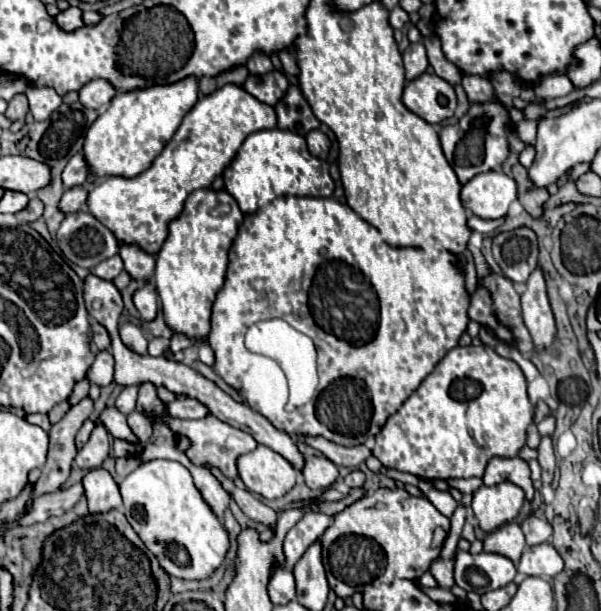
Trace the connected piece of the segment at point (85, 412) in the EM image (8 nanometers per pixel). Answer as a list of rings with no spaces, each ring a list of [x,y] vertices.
[[[86,397],[78,405],[74,405],[64,415],[62,421],[52,425],[48,461],[42,467],[42,477],[32,485],[32,499],[50,491],[58,491],[64,485],[64,481],[70,475],[72,461],[76,457],[74,437],[82,427],[82,423],[92,415],[92,411],[94,411],[94,403],[90,397]]]

